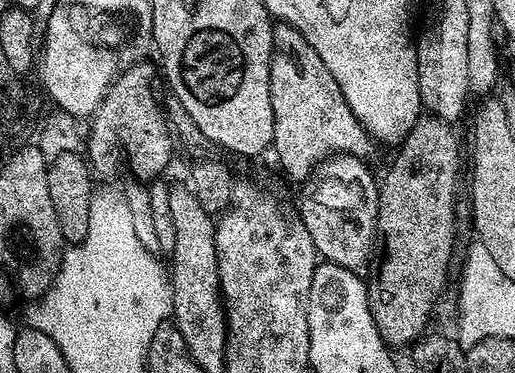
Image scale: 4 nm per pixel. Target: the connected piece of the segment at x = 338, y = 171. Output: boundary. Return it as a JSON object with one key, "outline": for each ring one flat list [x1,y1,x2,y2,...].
{"outline":[[330,156,320,162,312,174,304,179,301,190,301,210,299,217,301,223,307,228,311,240,315,244,318,255,324,261,334,262,355,275,362,273,365,265,368,267,369,249,375,246,375,227,377,225,377,211,379,209,379,186,360,167,362,166,351,156]]}

